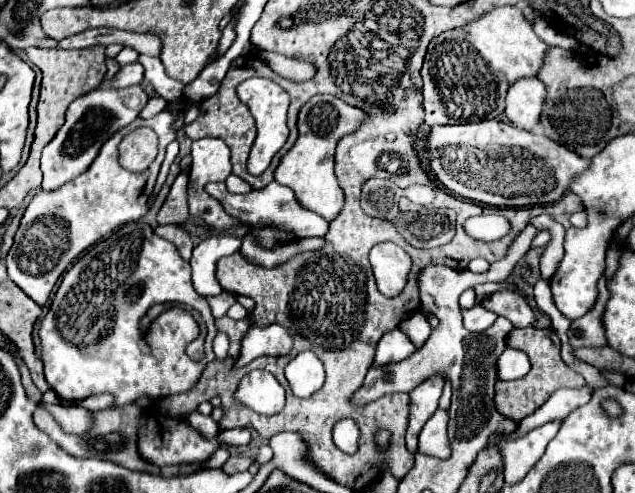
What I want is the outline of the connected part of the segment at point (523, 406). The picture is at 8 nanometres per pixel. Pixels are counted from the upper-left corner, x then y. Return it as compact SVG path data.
M513 328L511 332L513 332L513 348L519 348L525 354L529 354L531 370L521 380L497 382L495 402L497 402L497 410L501 410L501 414L505 414L513 420L523 420L525 416L533 414L555 390L559 390L559 388L581 388L583 386L583 378L577 372L569 370L569 366L561 360L561 342L553 334L553 330Z

